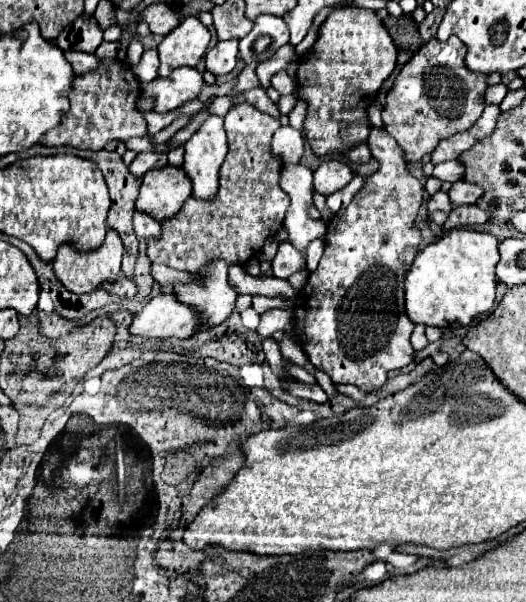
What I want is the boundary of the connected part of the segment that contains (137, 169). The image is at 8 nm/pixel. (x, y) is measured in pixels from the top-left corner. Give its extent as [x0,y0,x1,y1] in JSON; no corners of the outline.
[130,152,168,178]

